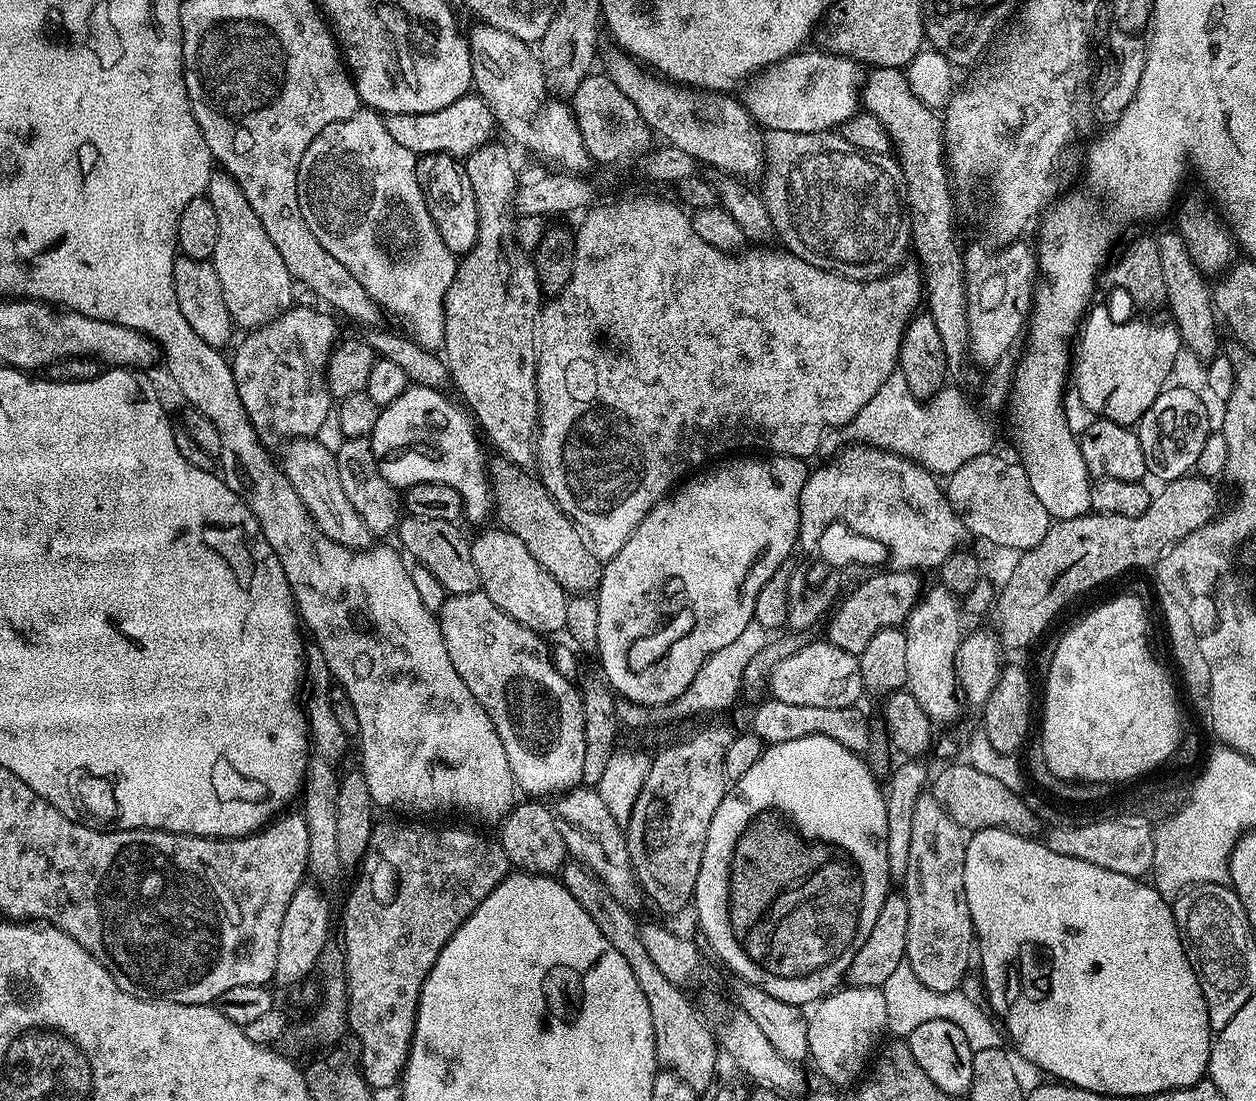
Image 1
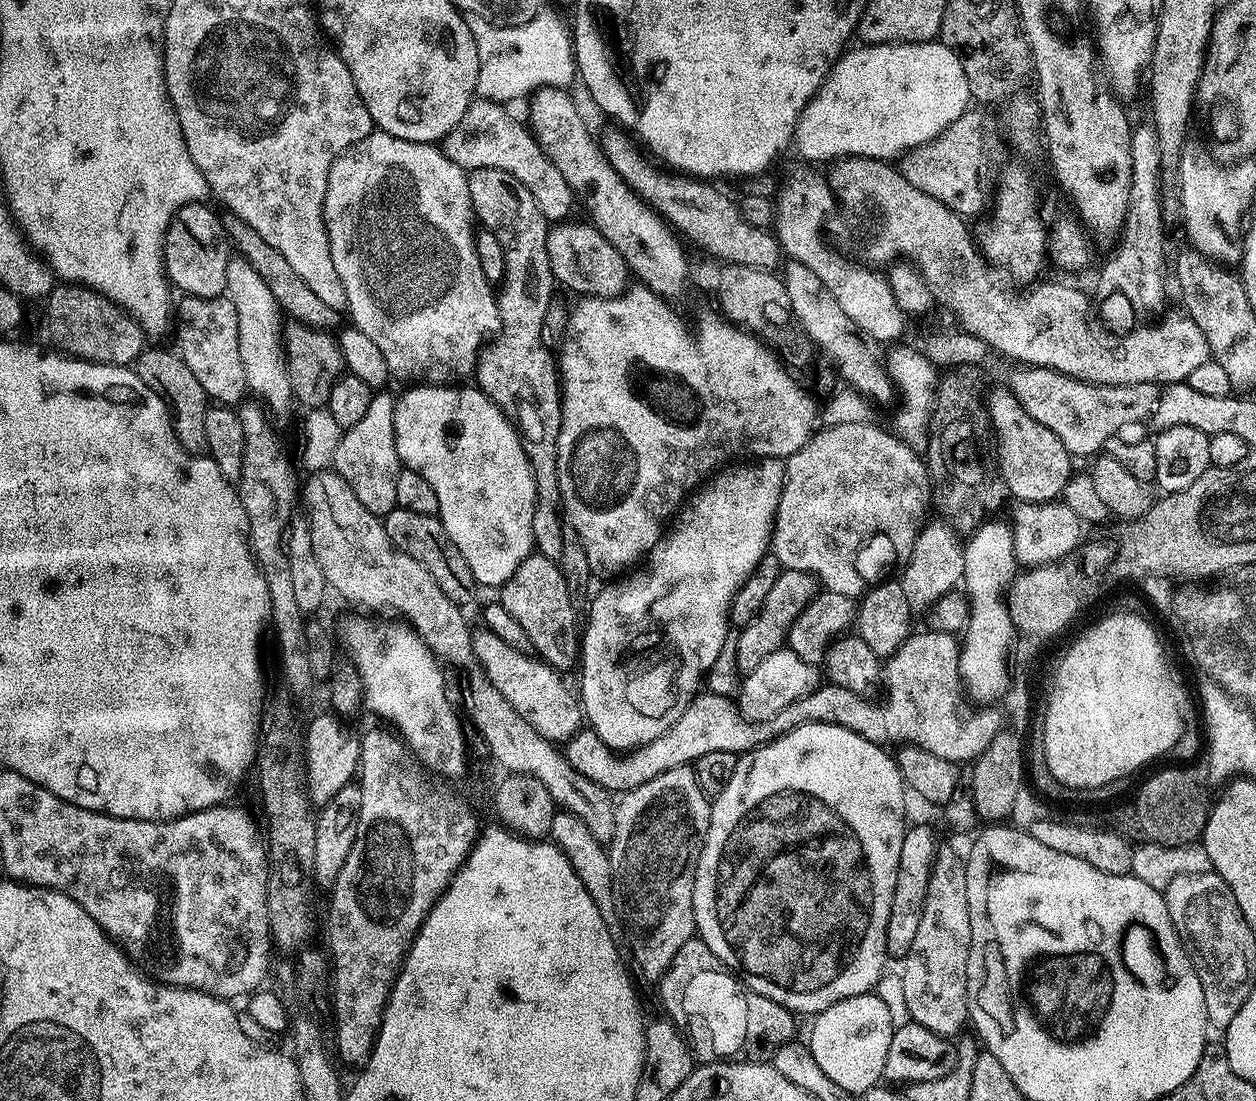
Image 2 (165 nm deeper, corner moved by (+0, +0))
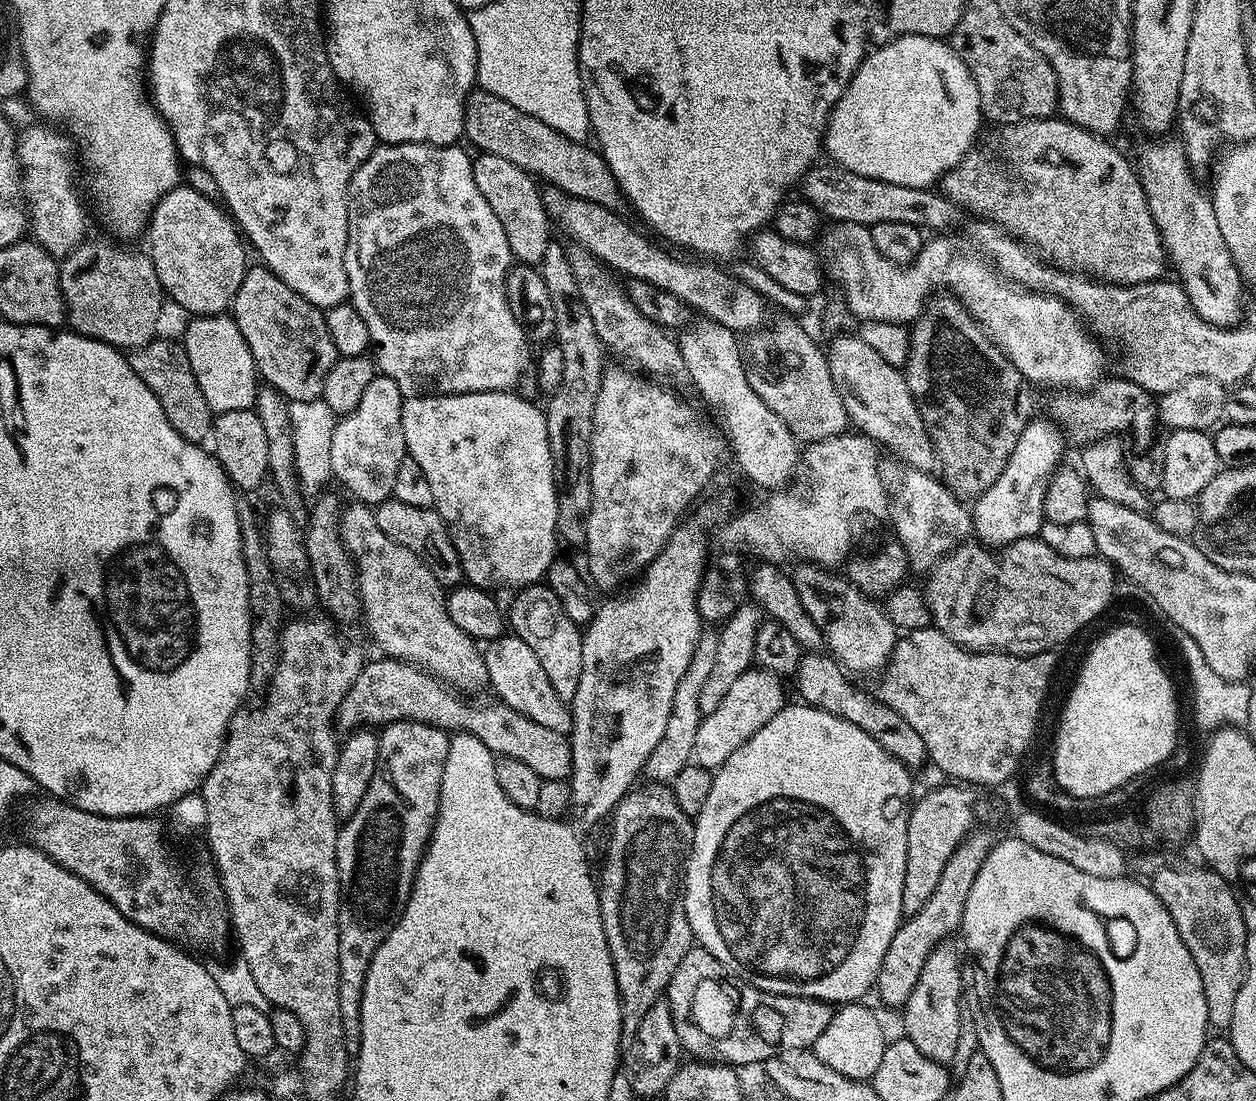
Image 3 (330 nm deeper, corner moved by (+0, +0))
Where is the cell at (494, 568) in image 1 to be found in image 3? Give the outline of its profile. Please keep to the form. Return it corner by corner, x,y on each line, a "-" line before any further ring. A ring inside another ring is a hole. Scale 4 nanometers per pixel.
547,583
530,584
519,589
512,600
512,616
510,612
510,628
515,636
522,638
530,650
538,658
550,686
554,686
554,694
566,702
571,702
574,694
578,694
578,678
582,678
582,642
581,629
566,618
566,610
558,602
554,590

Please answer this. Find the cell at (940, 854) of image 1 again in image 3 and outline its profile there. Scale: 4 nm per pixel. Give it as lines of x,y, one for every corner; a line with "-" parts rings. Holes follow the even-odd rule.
941,942
933,948
930,958
926,958
926,966
922,966
922,974
918,978
918,986
903,1004
904,1028
906,1039
914,1042
918,1050
934,1064
951,1065
954,1049
957,1048
960,999
960,956
948,945

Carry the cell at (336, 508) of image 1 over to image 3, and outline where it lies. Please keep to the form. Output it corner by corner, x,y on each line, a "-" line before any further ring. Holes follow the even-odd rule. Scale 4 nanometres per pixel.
352,502
343,509
339,521
340,533
352,560
356,563
356,586
360,589
363,623
368,623
372,640
381,648
385,657
405,660
416,664
425,672
449,684
461,694
476,694
479,688
489,687
483,651
478,650
477,641
454,626
446,610
446,592
430,574
430,570
406,546
394,542
382,530
378,530
375,511
359,502

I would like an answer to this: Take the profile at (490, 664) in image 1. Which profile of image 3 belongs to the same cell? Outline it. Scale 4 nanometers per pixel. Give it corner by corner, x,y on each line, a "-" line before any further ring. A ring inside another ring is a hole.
505,634
496,640
489,640
483,653
488,683
491,691
497,692
493,693
500,703
518,710
518,714
530,718
530,722
538,722
538,726
547,726
555,732
571,733
571,707
565,700
558,698
558,694
554,694
554,686
550,686
534,650
530,650
530,646
522,642
522,638
514,634

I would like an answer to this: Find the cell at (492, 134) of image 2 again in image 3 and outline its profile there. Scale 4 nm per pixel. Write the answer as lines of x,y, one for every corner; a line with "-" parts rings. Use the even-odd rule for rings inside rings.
545,187
542,195
549,217
555,223
556,220
560,223
561,230
568,234
572,242
587,249
588,253
613,273
621,277
628,276
631,281
641,280
650,282
650,286
658,286
674,294
674,298
687,304
695,313
726,326
731,332
751,334
765,327
769,319
769,305
757,291
732,275
727,267
717,266
712,262
697,262
695,259
678,260
660,249
659,243
652,244
640,236
639,230
634,225
627,224
620,217
619,211
603,208
577,196
568,196
561,188

